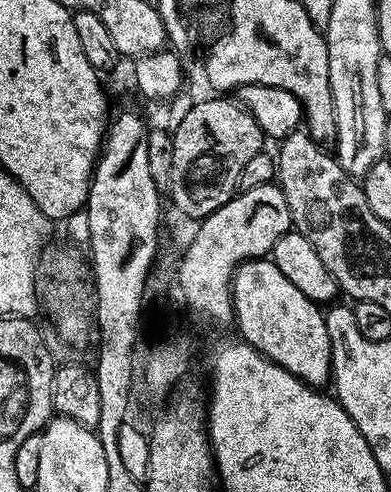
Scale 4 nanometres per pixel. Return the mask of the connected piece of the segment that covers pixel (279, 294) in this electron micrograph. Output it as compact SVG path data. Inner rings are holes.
M267 257L243 262L232 277L232 312L234 326L240 329L239 337L277 362L286 372L298 376L305 386L323 387L332 376L330 332L326 332L324 310L310 301Z

